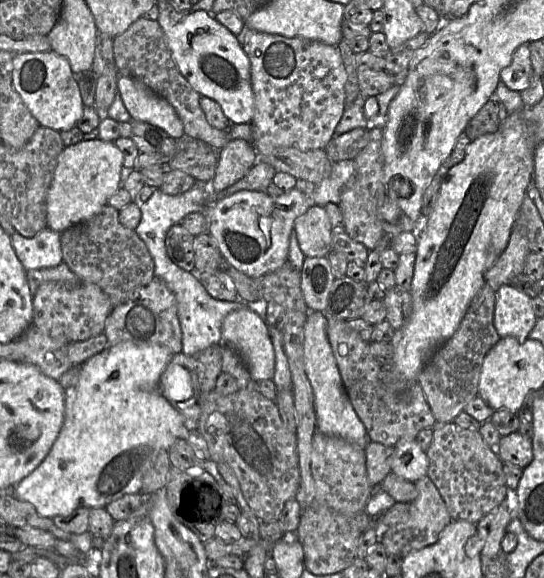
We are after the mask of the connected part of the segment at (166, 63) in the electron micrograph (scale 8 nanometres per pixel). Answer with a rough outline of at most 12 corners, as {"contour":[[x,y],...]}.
{"contour":[[157,20],[113,39],[120,76],[165,99],[184,133],[223,148]]}

